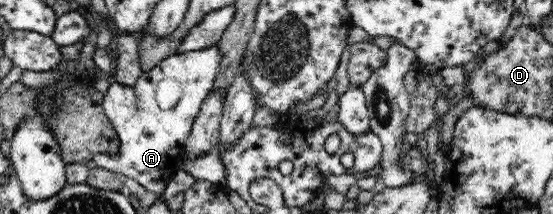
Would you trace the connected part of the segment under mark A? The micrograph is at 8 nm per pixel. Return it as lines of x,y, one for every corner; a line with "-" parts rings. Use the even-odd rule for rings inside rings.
213,44
204,48
201,48
197,51
185,52
181,54
173,54
172,56
166,57
164,60
159,61
157,65
154,65
150,70
143,71
141,77
138,78
137,83
132,86
126,86
119,82
114,82
110,85
108,92
103,97
103,109
105,115
109,118
109,121
112,123
112,126
115,128
117,133
117,138
119,139
119,149
115,154
105,154
105,155
96,155
92,160
97,164
96,168
102,168
113,173
121,174
125,179
133,179
136,183
139,183
144,189
147,189
151,192
160,194
167,183
171,181
175,175
175,172
181,169
183,157
185,157
186,146
185,143
190,137
193,122
196,120
197,113
200,110
201,104
203,103
204,97
213,90
215,86
215,79
219,73
219,67
221,65
221,57
223,57
223,52
219,50
218,44

